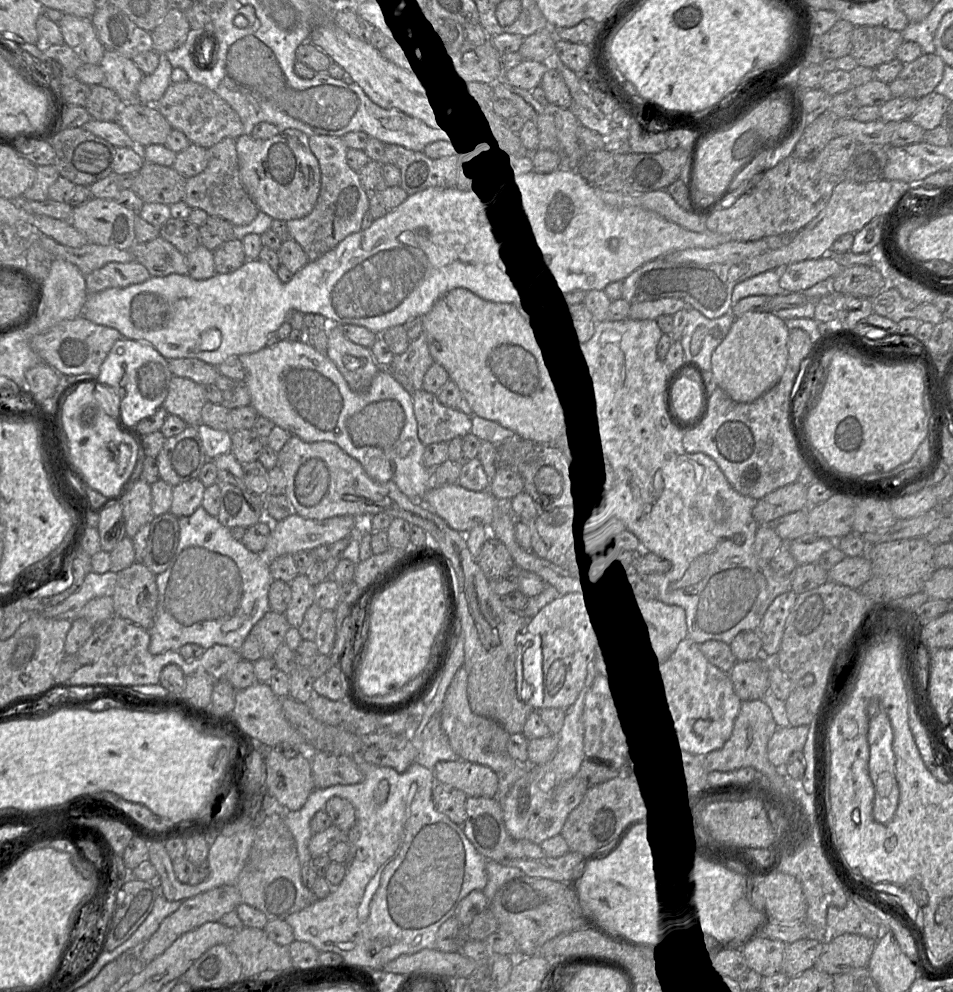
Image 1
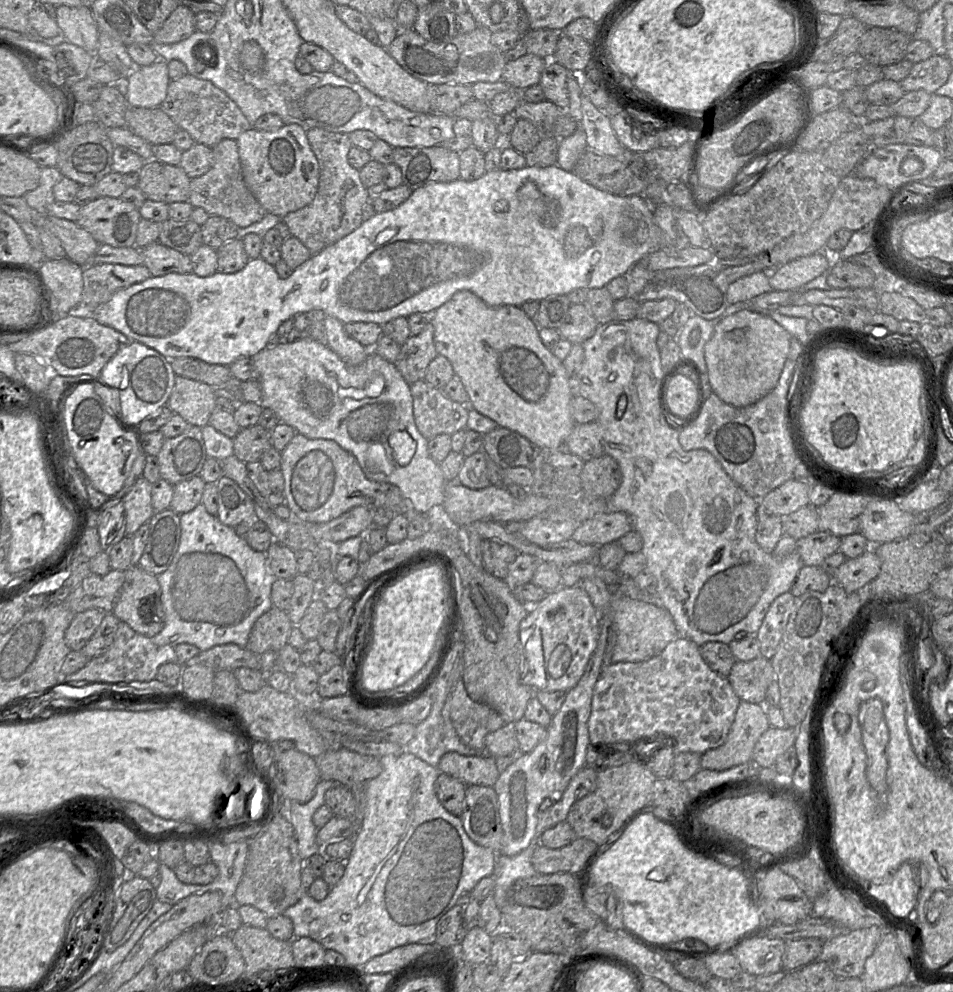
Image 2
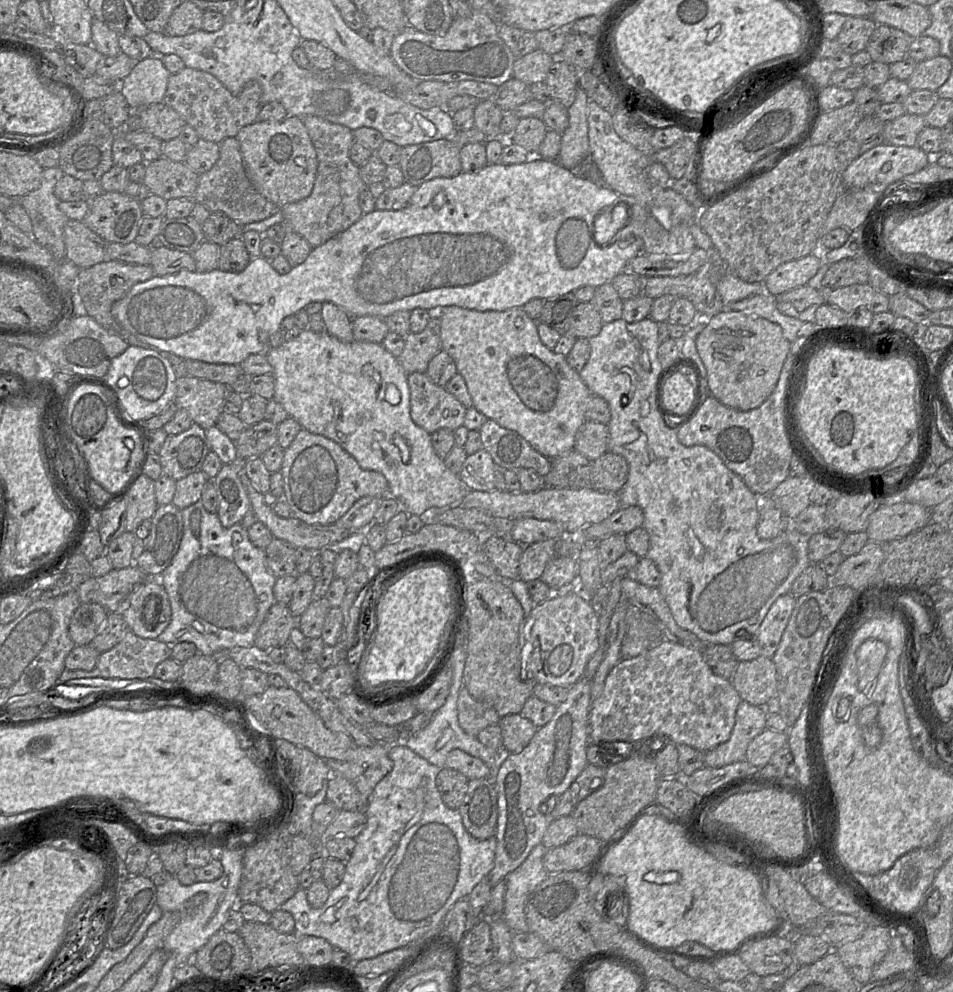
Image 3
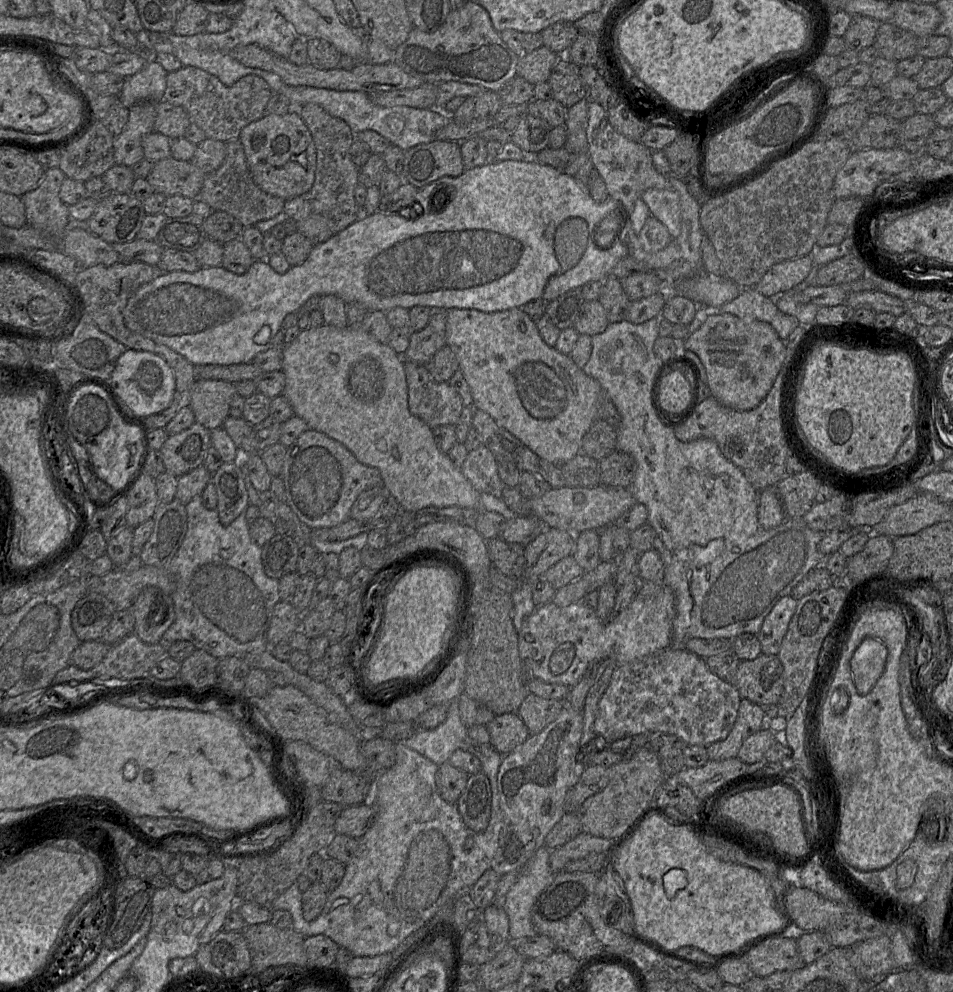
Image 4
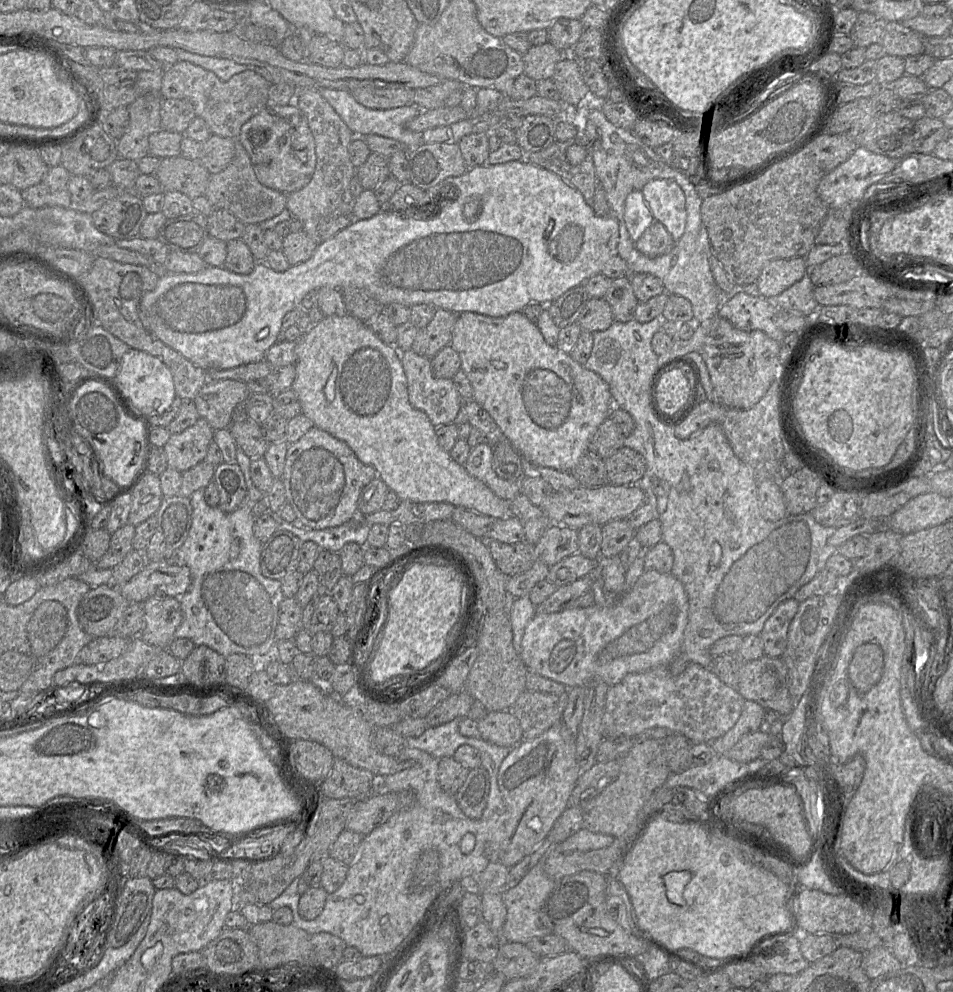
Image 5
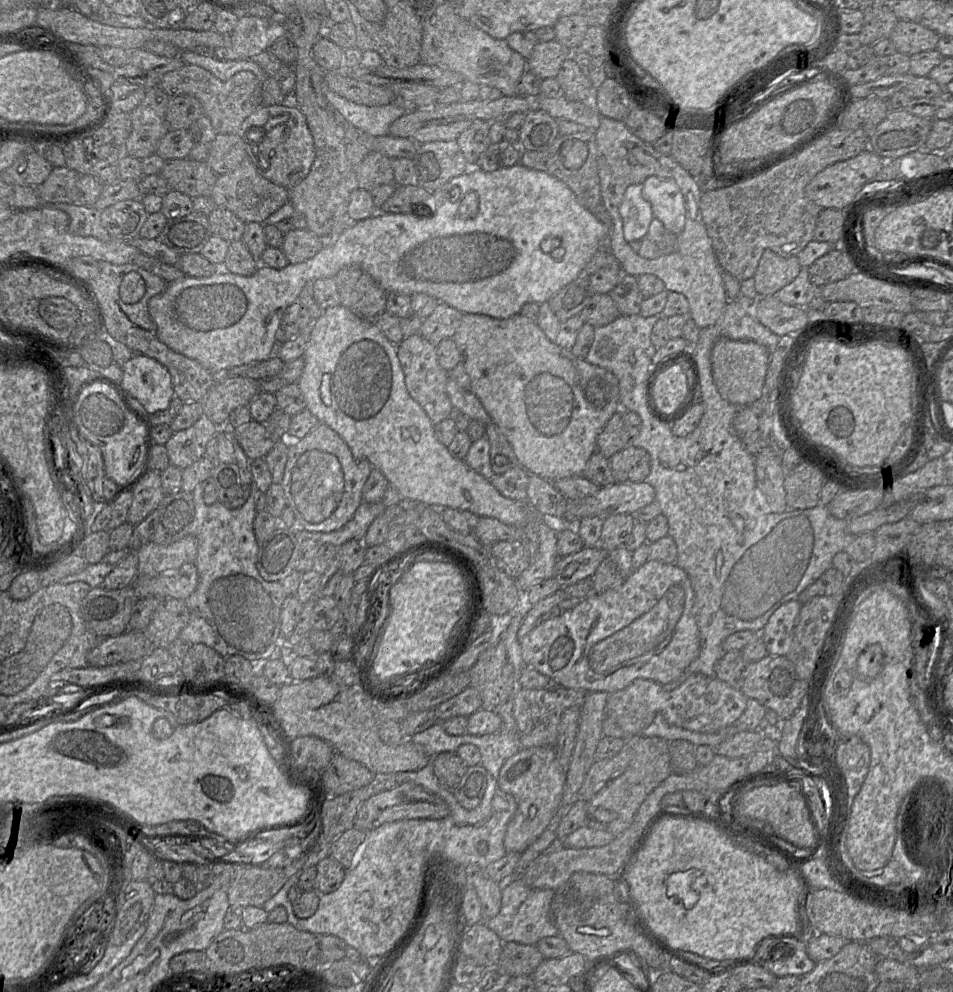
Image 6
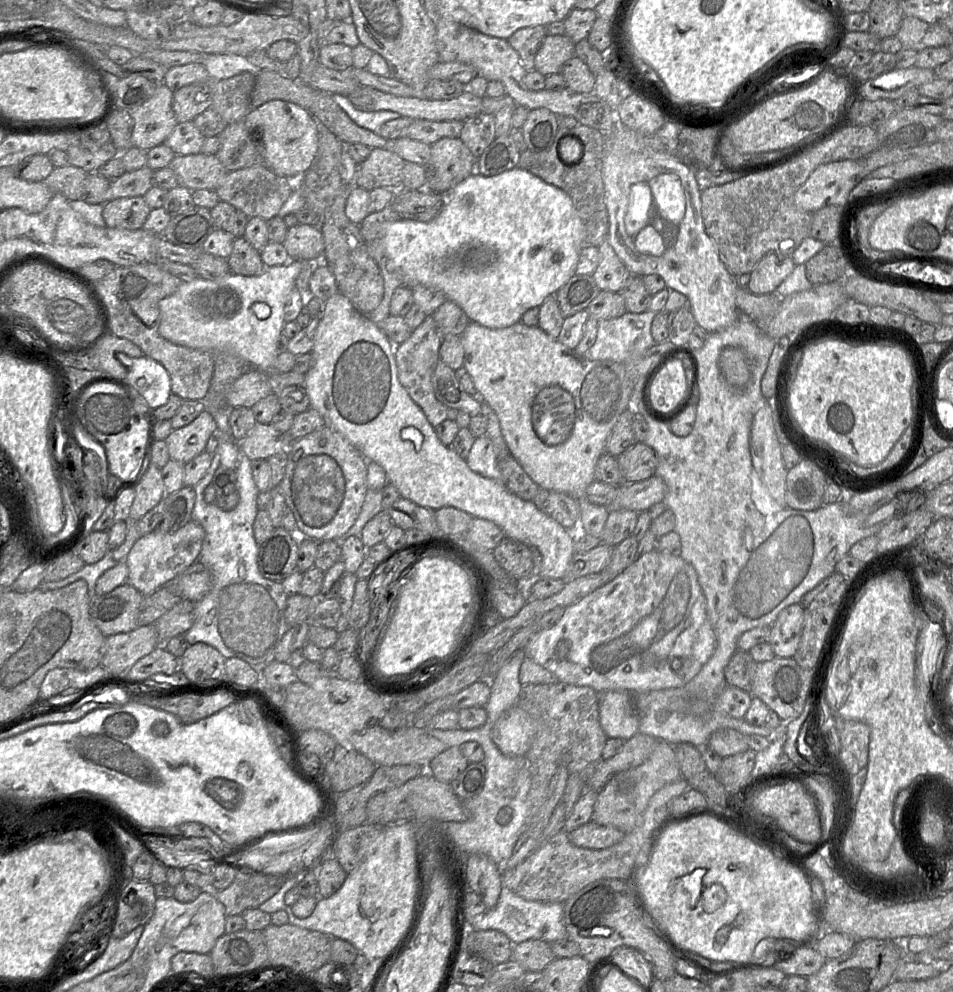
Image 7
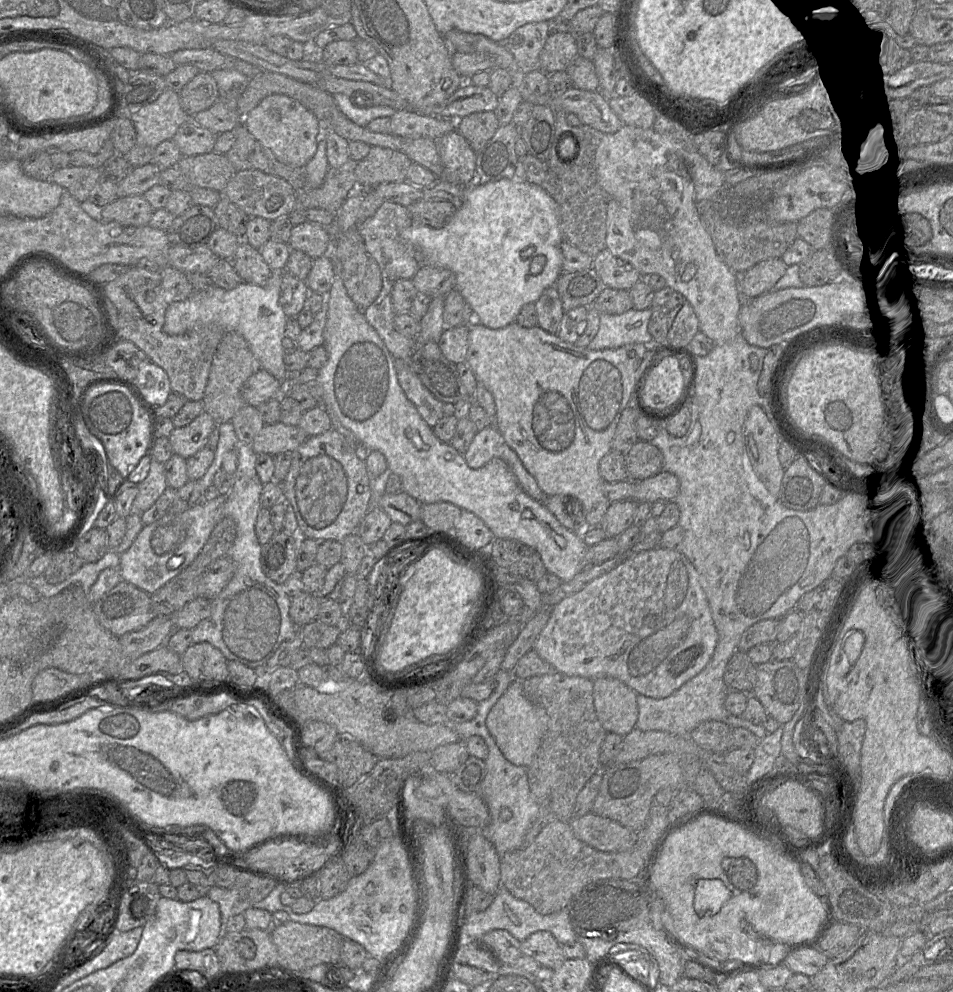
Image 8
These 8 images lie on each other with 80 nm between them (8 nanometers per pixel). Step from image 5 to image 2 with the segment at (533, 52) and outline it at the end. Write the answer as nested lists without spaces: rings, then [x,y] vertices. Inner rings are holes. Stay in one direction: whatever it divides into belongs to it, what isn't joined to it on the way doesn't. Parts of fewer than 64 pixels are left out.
[[[527,53],[515,61],[506,63],[502,80],[513,88],[527,89],[539,84],[541,74],[550,60]]]

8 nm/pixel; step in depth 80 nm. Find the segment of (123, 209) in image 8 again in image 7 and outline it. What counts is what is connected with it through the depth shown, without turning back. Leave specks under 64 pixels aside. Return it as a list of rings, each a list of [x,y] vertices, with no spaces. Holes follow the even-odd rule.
[[[142,196],[121,197],[103,204],[102,216],[107,227],[141,229],[151,211]]]

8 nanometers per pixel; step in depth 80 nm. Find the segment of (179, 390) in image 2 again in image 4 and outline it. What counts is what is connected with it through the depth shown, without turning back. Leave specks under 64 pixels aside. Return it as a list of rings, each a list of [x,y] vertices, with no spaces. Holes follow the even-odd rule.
[[[197,379],[187,394],[186,404],[192,409],[196,422],[213,430],[222,427],[229,417],[230,405],[236,395],[233,383]]]

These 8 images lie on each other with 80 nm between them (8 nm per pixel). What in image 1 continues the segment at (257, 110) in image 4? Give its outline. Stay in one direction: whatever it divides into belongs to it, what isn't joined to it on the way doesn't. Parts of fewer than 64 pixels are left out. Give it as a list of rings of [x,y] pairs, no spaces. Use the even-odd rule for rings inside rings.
[[[191,80],[171,83],[154,105],[171,125],[185,134],[190,143],[209,149],[226,137],[234,140],[244,134],[244,126],[236,111],[220,96]]]

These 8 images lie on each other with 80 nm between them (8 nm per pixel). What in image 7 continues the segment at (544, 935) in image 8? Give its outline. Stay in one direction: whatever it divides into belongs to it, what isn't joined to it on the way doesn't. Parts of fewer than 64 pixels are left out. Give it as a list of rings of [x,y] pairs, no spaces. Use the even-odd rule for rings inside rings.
[[[526,940],[514,944],[511,959],[526,971],[542,971],[555,959],[550,943],[543,940]]]

